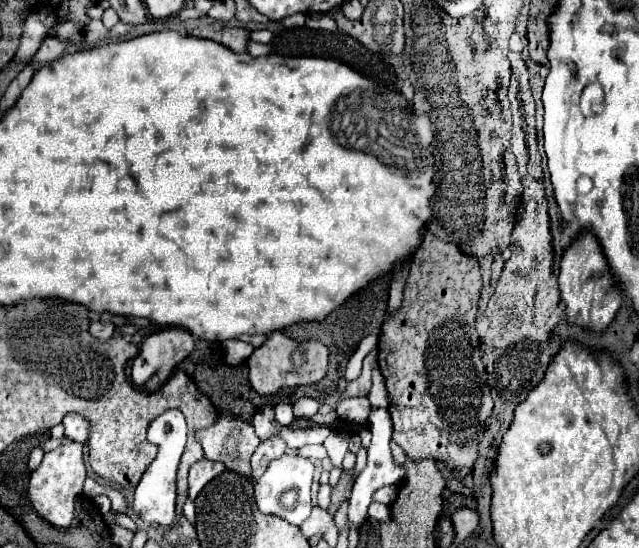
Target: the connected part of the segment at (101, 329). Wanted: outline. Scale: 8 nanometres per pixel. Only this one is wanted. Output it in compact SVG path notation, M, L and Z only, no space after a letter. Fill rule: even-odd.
M93 321L91 323L91 327L89 327L89 331L91 331L91 335L93 337L97 337L97 339L109 339L111 335L113 335L113 331L115 331L115 325L113 323L103 323L103 321Z

